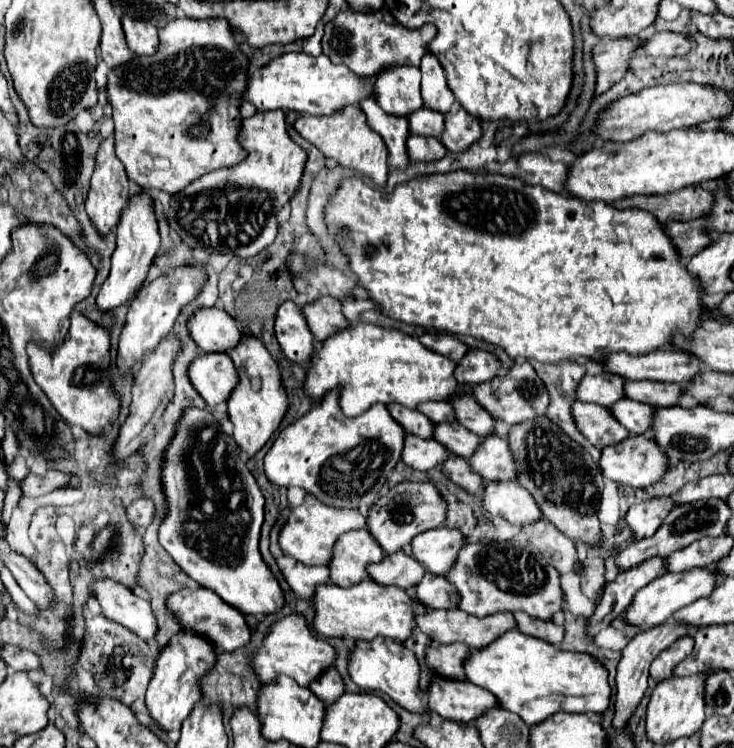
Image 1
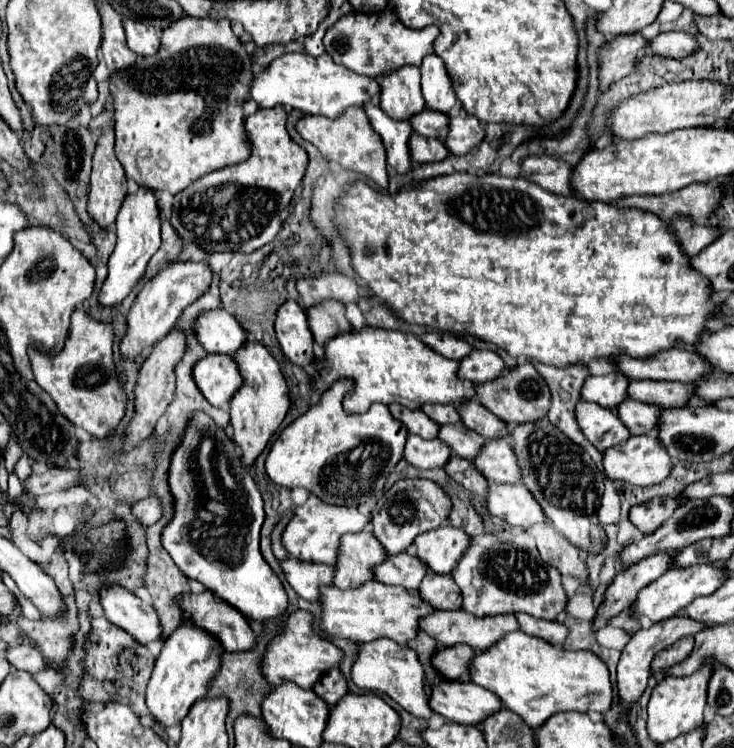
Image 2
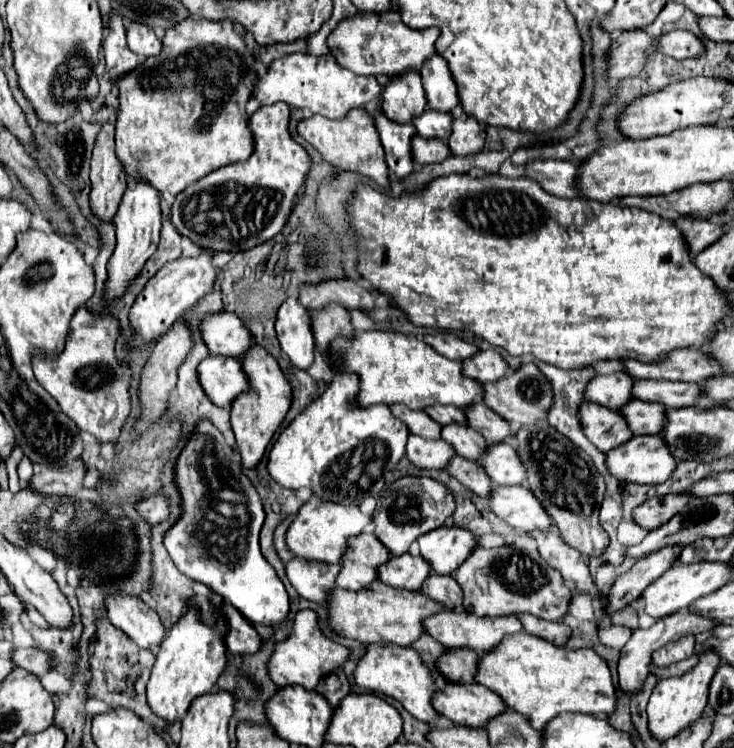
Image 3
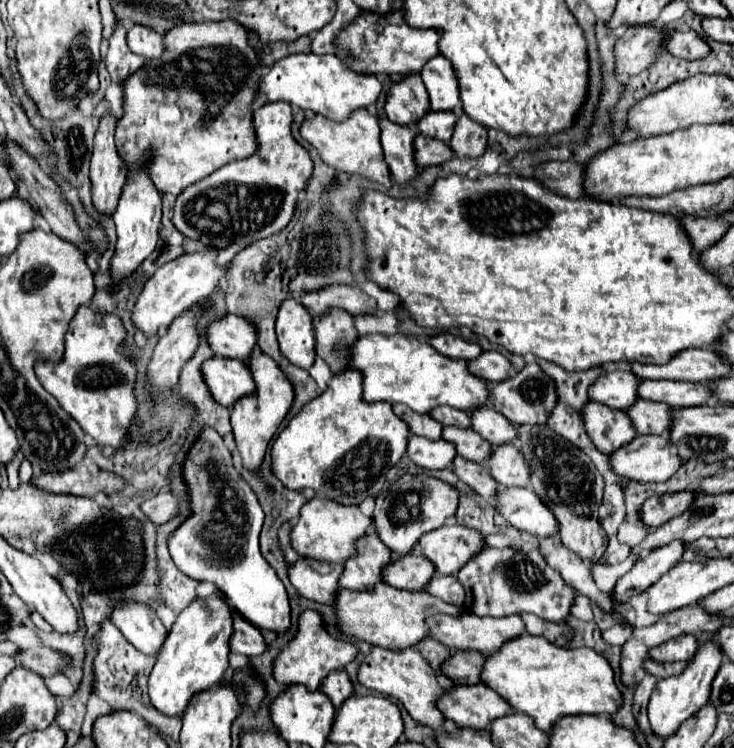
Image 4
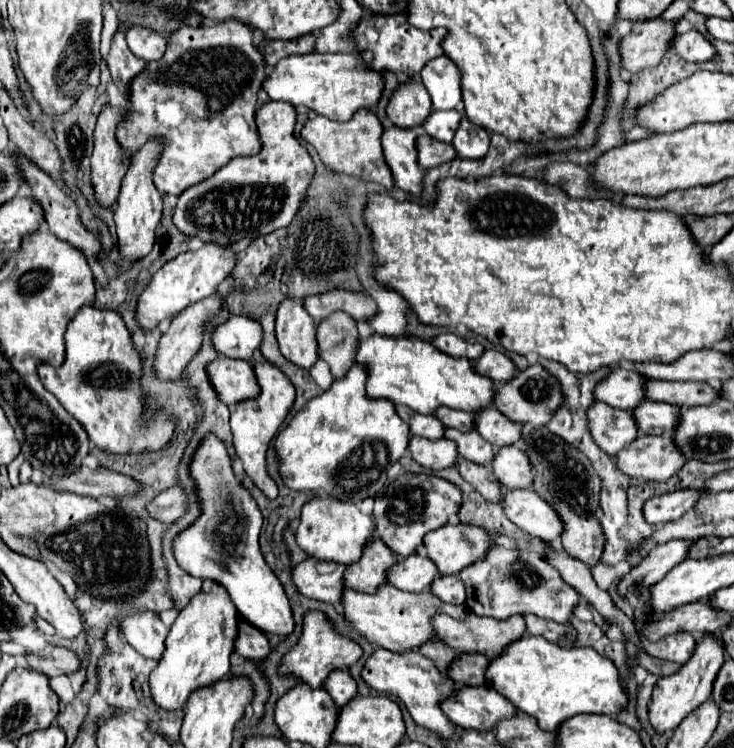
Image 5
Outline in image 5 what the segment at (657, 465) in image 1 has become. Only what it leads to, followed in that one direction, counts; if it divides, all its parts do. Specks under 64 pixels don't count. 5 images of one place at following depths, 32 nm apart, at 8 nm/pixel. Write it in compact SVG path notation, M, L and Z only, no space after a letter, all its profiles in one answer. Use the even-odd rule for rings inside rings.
M640 436L616 456L616 466L624 474L652 482L666 482L684 464L686 458L676 446L674 436Z

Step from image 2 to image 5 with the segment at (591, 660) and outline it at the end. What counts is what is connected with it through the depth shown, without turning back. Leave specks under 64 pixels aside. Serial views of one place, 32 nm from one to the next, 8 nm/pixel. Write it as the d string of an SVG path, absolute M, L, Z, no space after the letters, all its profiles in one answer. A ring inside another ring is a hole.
M528 636L494 658L486 672L488 684L518 710L534 716L542 730L556 732L576 714L606 714L616 718L628 706L628 694L614 662L596 650L560 648L542 636Z

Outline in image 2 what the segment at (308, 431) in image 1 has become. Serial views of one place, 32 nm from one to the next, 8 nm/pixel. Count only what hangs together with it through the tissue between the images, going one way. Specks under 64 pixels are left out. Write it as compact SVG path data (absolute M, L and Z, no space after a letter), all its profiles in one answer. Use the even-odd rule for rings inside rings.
M336 380L316 404L282 430L266 458L272 482L286 488L304 486L336 506L360 506L366 498L380 496L386 476L404 454L408 430L384 404L370 406L362 414L346 414L342 402L350 390L354 390L354 380Z

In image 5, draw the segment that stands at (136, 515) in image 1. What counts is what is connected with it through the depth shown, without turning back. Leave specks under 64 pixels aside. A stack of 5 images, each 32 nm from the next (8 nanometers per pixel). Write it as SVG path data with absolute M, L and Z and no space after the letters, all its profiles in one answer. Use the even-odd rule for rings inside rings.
M172 486L168 490L164 490L162 494L158 494L150 504L148 504L148 512L162 520L162 522L174 522L176 518L180 518L182 514L186 514L188 510L188 494L182 486Z

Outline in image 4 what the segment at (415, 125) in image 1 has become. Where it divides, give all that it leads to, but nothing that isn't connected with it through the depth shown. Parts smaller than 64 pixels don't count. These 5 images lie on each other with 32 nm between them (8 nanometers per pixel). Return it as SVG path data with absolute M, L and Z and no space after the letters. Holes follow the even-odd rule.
M430 110L430 114L426 114L426 118L422 118L422 122L418 122L418 130L424 136L442 140L442 142L450 142L450 136L454 134L454 124L456 124L458 116L454 112L434 112Z

